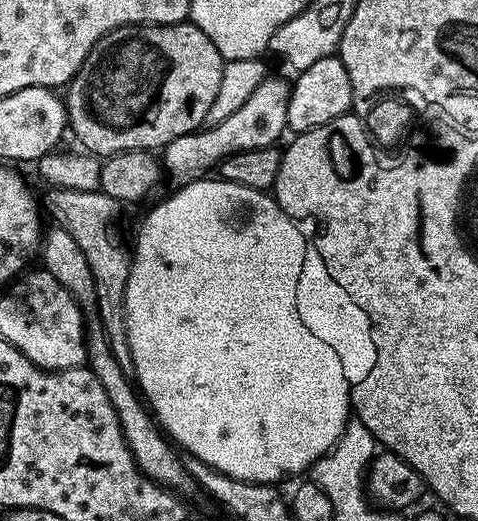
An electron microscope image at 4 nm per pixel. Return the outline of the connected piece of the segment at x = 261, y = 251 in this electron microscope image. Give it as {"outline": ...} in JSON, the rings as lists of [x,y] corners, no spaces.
{"outline":[[[205,178],[196,180],[192,184],[177,187],[175,191],[176,193],[174,193],[173,196],[166,197],[157,208],[149,210],[148,217],[141,222],[140,233],[136,236],[136,252],[134,248],[134,251],[131,253],[132,269],[130,270],[130,278],[126,286],[126,326],[130,334],[130,354],[132,355],[131,371],[134,373],[135,383],[138,385],[147,407],[150,409],[156,423],[160,425],[165,437],[167,437],[173,445],[176,445],[185,453],[198,458],[206,466],[210,466],[230,478],[238,478],[239,480],[254,482],[255,484],[271,484],[273,486],[279,485],[281,483],[279,480],[288,480],[291,476],[302,475],[303,472],[305,475],[305,473],[311,469],[312,465],[318,462],[318,458],[322,458],[334,447],[350,419],[350,389],[346,382],[346,374],[342,374],[342,358],[338,358],[338,354],[334,349],[330,346],[320,344],[320,342],[318,342],[318,336],[316,336],[316,344],[312,346],[312,354],[308,354],[308,356],[296,356],[296,354],[290,354],[290,350],[276,350],[276,348],[270,348],[270,346],[264,342],[264,334],[266,334],[266,332],[262,330],[262,300],[264,300],[264,296],[266,296],[266,300],[268,300],[268,294],[276,294],[276,292],[278,292],[278,286],[276,286],[276,284],[278,284],[278,274],[296,274],[296,272],[298,272],[300,262],[302,262],[302,250],[304,250],[303,237],[305,233],[296,225],[299,223],[297,223],[293,217],[289,216],[267,191],[259,188],[242,186],[241,184],[235,184],[229,180],[221,180],[219,178]]]}

